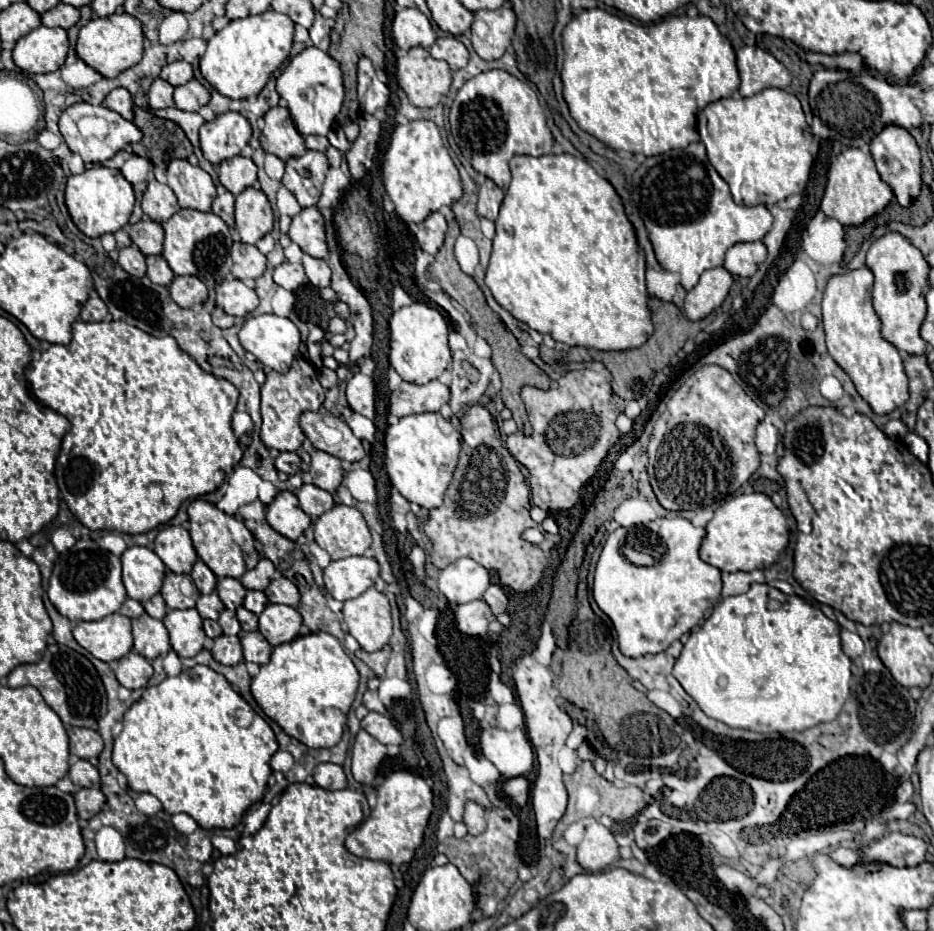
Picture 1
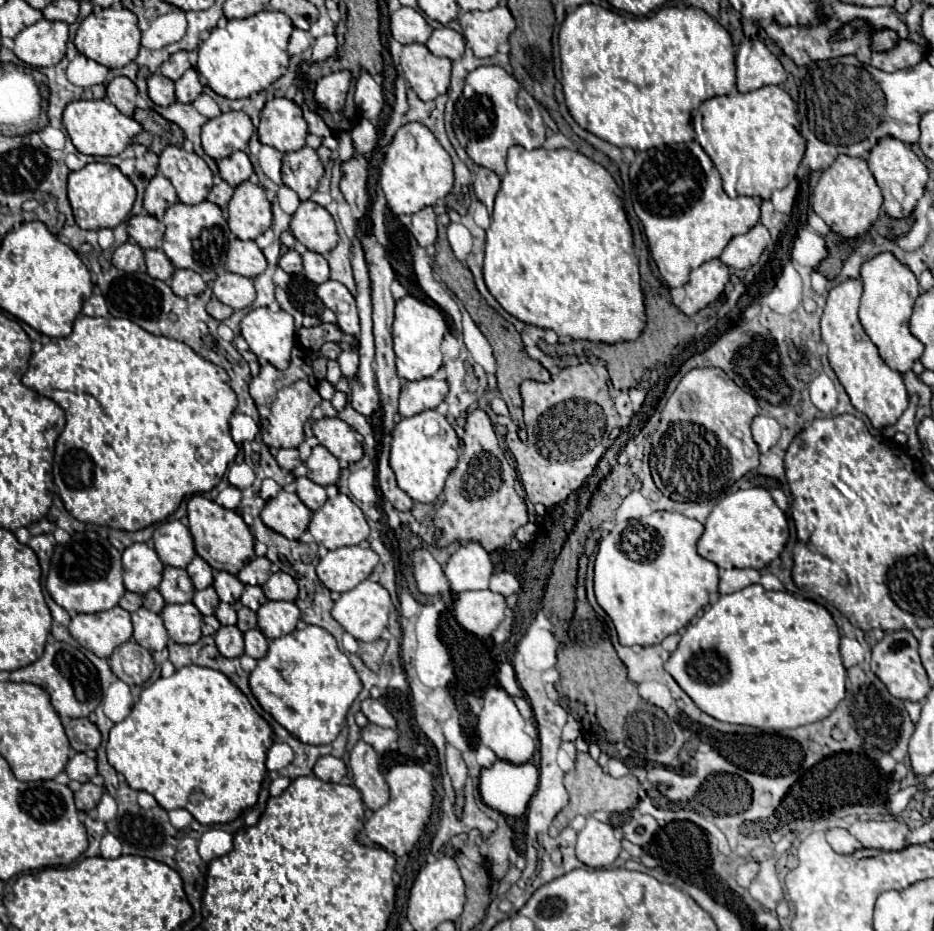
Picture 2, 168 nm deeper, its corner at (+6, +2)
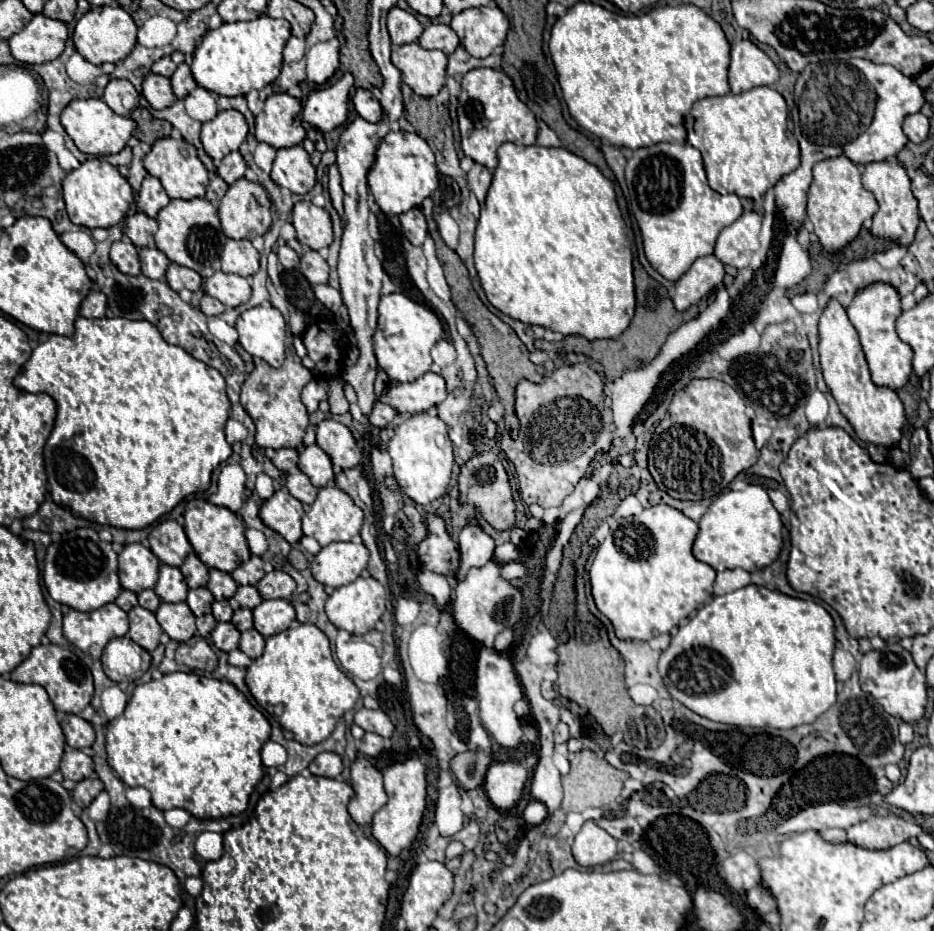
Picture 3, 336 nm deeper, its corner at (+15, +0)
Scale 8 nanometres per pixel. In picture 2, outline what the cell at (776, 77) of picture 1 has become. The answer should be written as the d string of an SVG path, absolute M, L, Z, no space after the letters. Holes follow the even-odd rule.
M747 39L741 43L735 65L737 89L741 93L755 91L765 85L781 85L787 79L787 71L779 59L759 39Z

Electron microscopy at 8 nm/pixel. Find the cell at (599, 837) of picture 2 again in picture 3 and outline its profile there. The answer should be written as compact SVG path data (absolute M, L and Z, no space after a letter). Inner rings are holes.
M586 821L574 839L572 855L582 867L604 865L618 855L618 841L594 821Z

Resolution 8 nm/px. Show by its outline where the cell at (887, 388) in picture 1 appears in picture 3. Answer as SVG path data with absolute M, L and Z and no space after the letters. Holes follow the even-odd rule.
M830 299L818 325L818 351L820 351L820 365L824 373L824 381L832 391L840 411L852 423L856 435L862 441L876 443L876 445L892 445L902 437L902 425L906 421L904 405L898 399L896 391L890 387L880 387L870 379L868 363L864 351L858 341L858 333L850 323L846 309L836 301Z

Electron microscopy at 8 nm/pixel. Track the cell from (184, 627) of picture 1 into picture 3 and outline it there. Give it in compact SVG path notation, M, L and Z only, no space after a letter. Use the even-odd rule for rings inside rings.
M160 603L156 619L172 641L188 641L196 631L194 613L186 603Z

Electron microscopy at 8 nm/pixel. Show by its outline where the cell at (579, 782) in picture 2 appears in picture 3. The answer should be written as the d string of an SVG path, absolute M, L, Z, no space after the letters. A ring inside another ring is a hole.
M584 749L578 753L570 753L570 773L566 777L562 777L562 787L564 787L564 801L562 801L562 809L568 811L584 811L588 807L600 807L600 809L608 809L610 803L614 803L620 797L620 791L624 787L624 781L628 779L628 773L614 769L612 765L608 765L604 759L598 759L592 751Z

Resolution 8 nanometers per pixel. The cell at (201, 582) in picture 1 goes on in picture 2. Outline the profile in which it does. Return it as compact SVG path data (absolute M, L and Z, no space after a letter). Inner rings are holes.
M199 555L187 565L187 573L193 579L195 589L205 589L213 583L213 569L207 561L203 561Z

